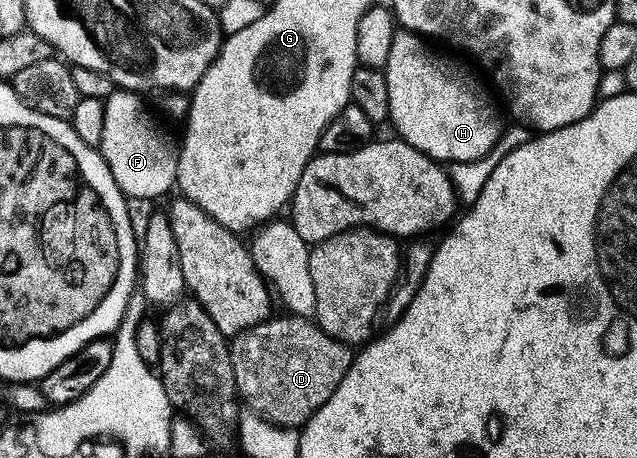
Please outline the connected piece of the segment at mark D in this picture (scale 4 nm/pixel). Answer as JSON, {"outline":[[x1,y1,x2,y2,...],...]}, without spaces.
{"outline":[[282,315,230,337,231,361,238,399,266,420,295,428,306,424,322,404,329,402,333,390,337,390,349,370,353,352,348,345,325,334,314,319]]}

